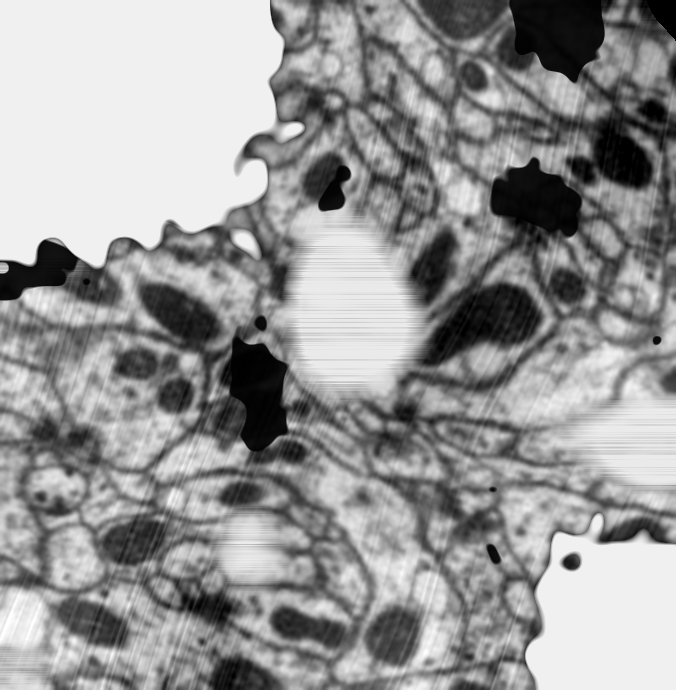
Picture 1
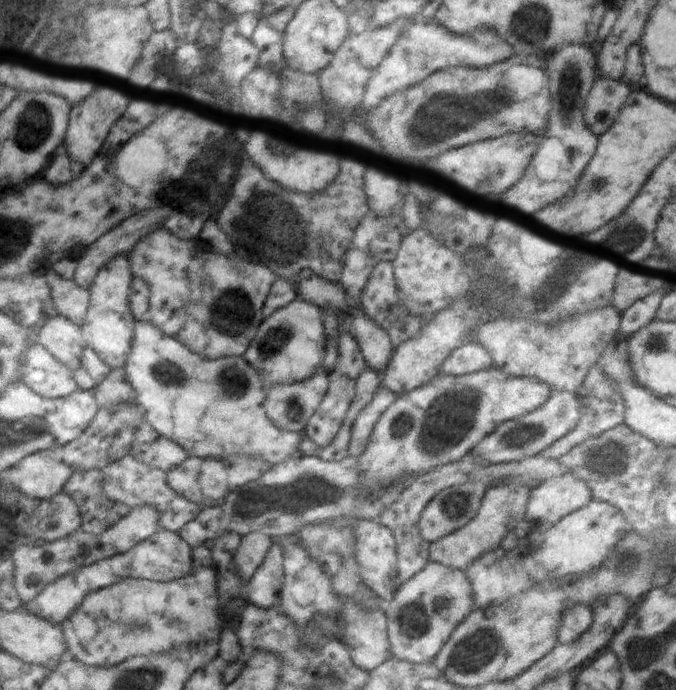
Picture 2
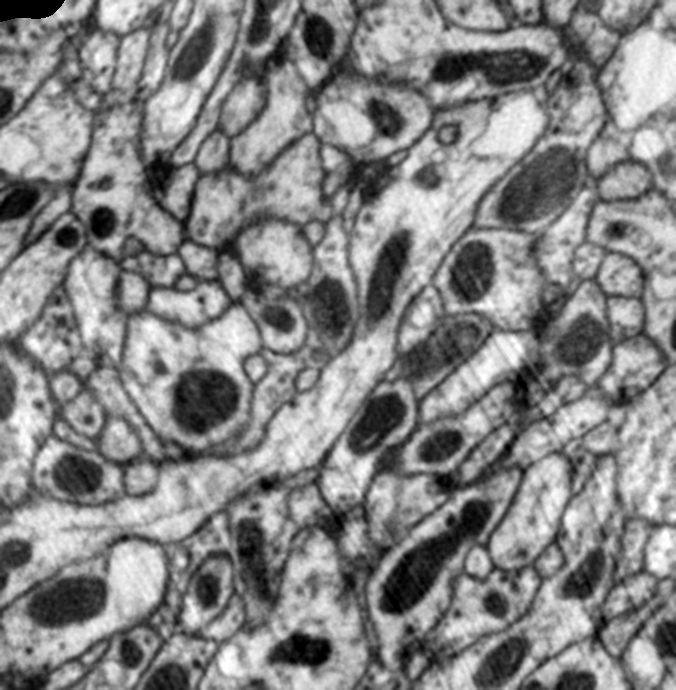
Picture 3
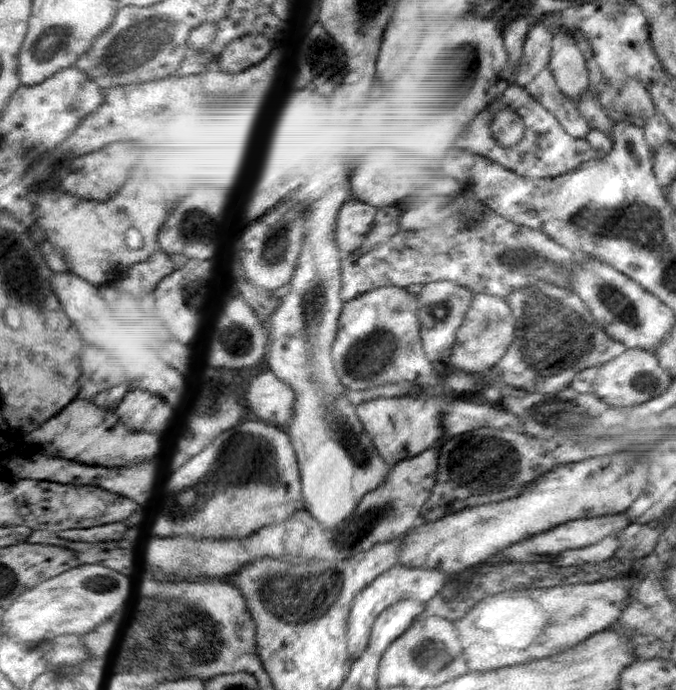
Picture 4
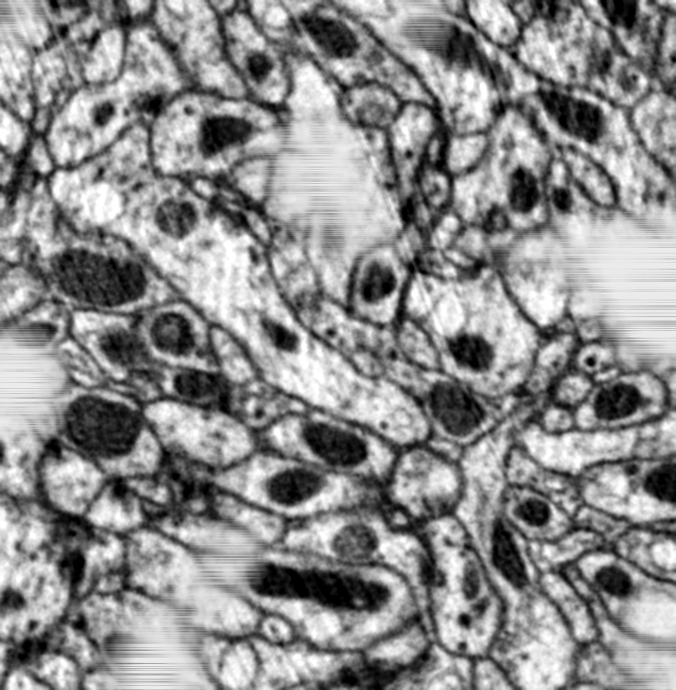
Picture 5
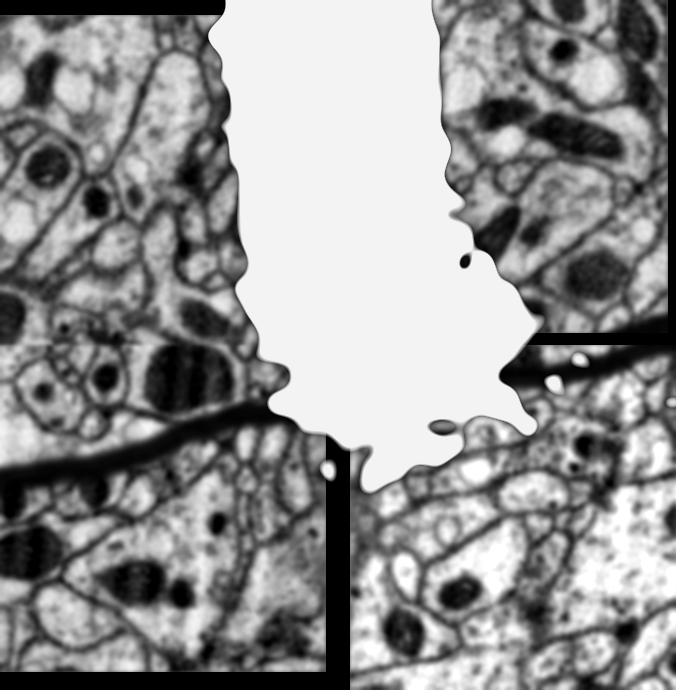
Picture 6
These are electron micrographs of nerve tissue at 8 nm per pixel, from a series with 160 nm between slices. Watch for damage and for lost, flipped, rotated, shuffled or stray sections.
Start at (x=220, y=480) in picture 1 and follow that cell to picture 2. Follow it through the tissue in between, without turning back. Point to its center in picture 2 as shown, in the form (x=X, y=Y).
(x=525, y=437)

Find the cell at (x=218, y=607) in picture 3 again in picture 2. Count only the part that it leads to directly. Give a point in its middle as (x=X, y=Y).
(x=34, y=569)

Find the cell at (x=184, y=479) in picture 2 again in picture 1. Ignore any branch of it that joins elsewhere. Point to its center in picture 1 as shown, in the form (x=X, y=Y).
(x=484, y=440)

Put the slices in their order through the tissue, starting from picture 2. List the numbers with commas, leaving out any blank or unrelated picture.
2, 1, 6, 3, 5, 4

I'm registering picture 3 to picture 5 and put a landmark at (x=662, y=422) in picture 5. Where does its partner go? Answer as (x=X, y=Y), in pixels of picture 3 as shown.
(x=55, y=521)

